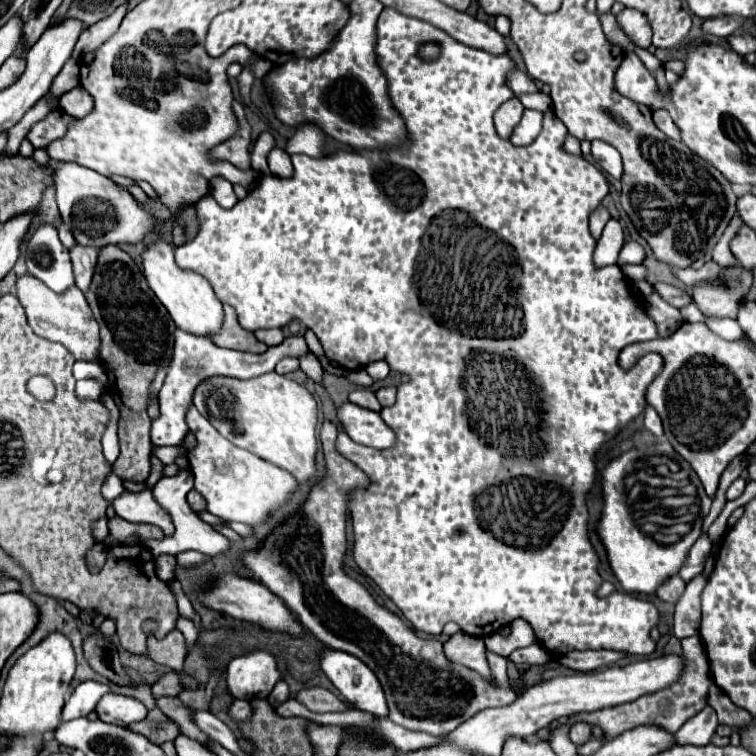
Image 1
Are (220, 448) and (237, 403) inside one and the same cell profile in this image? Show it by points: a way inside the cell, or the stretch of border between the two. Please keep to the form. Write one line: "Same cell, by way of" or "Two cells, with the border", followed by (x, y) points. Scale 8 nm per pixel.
Two cells, with the border (194, 406), (210, 421), (214, 429), (219, 431), (228, 441), (260, 457)

